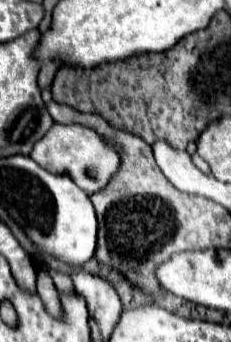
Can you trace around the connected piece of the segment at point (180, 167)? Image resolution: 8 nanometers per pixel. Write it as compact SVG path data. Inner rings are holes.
M155 141L151 145L151 149L153 149L153 157L155 157L159 169L177 189L181 189L185 193L209 197L207 181L215 181L215 179L201 173L193 165L187 151L177 151L167 141Z

